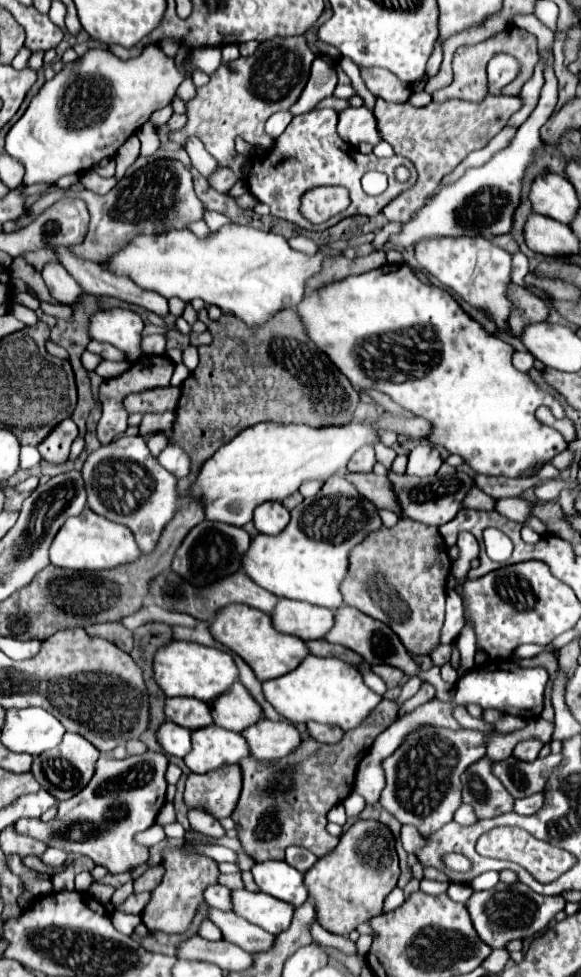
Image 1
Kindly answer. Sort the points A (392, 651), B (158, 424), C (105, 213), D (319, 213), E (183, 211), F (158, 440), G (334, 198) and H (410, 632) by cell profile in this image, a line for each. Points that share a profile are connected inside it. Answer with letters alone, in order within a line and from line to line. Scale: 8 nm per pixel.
A
B
C E
D G
F
H

